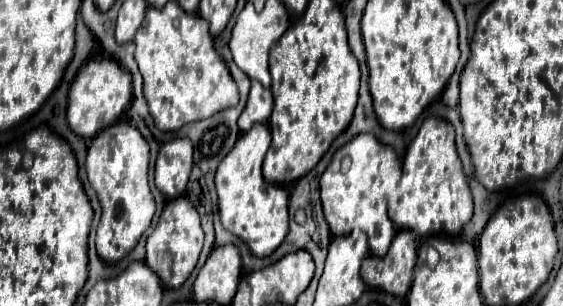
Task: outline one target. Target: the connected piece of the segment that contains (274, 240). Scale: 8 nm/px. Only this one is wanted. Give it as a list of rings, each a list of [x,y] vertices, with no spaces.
[[[256,123],[248,133],[242,133],[220,163],[216,171],[216,191],[218,191],[218,211],[222,227],[248,243],[256,257],[266,257],[276,251],[288,233],[288,191],[282,185],[268,183],[262,177],[262,161],[270,147],[268,125]]]

